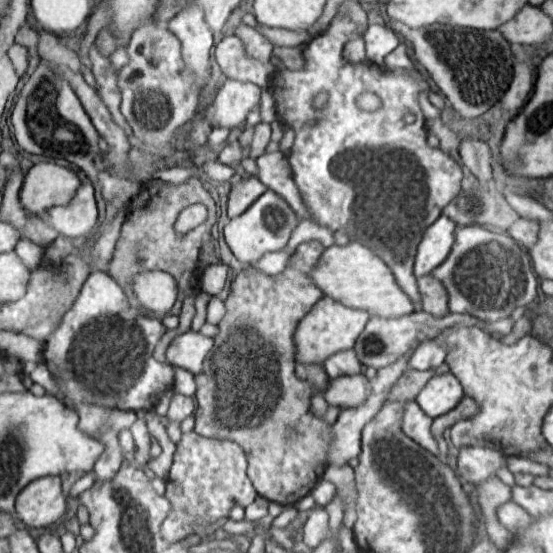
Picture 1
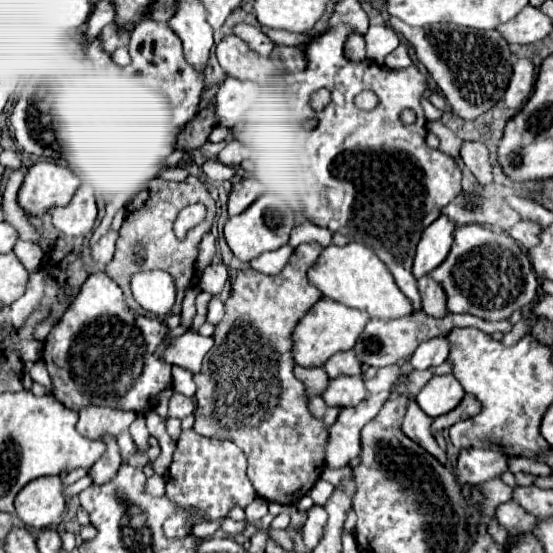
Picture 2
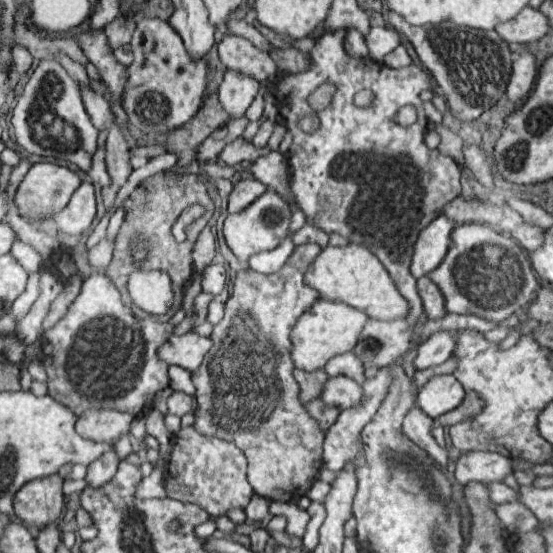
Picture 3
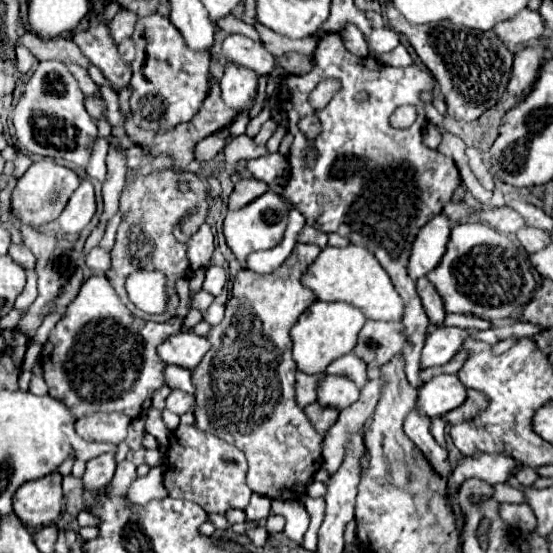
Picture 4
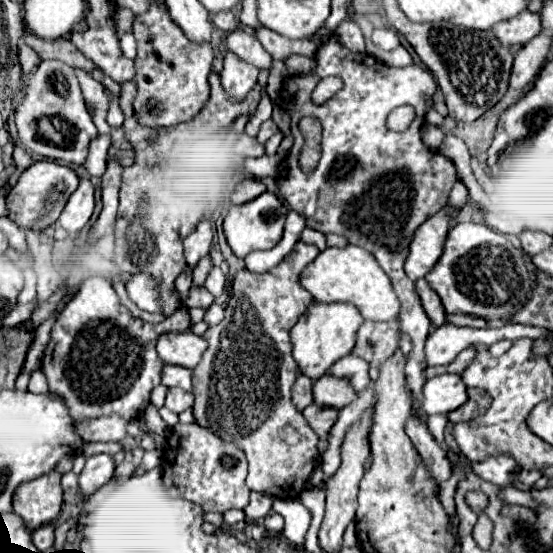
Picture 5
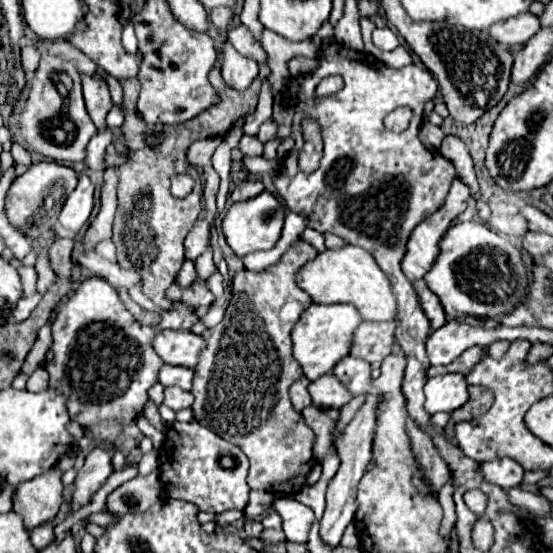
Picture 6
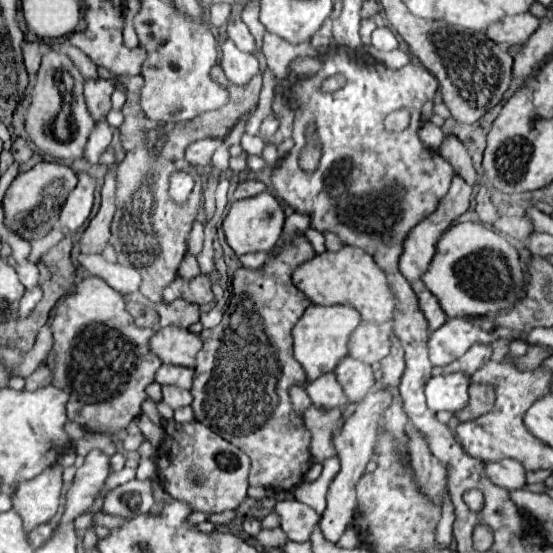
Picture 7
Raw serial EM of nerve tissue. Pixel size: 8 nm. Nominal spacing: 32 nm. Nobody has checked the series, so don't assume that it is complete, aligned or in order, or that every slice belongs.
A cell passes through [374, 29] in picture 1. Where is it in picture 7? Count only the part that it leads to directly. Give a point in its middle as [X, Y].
[384, 39]

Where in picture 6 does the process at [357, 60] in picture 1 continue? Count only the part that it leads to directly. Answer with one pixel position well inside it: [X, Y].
[347, 32]

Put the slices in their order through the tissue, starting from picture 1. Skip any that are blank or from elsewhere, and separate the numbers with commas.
1, 2, 3, 4, 5, 6, 7

